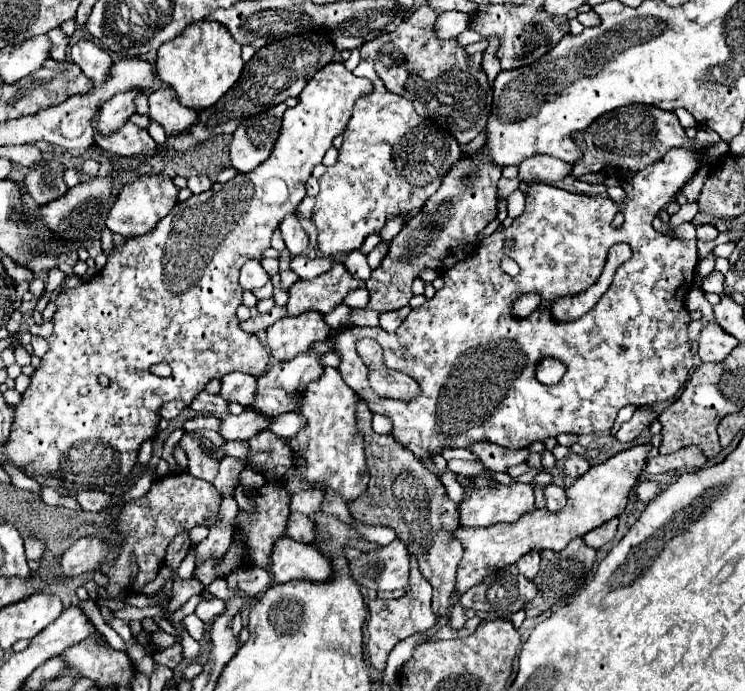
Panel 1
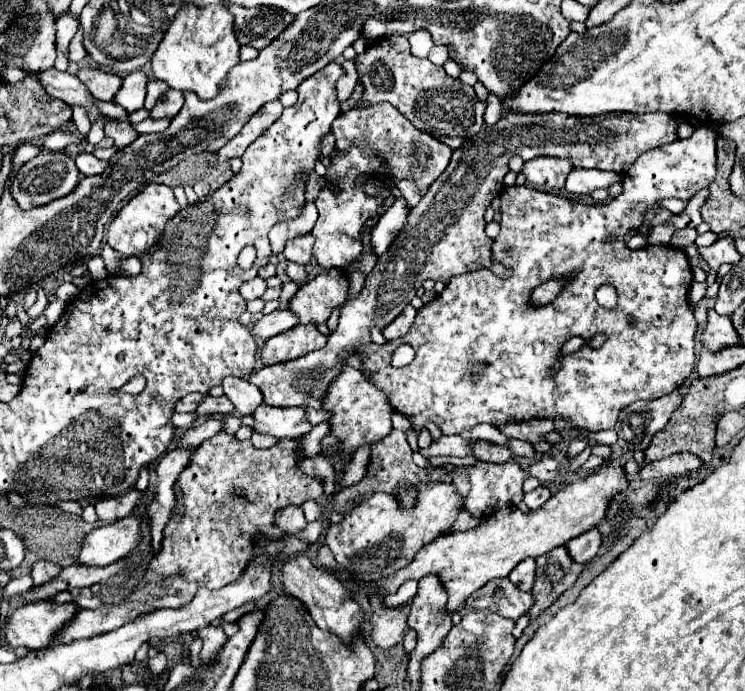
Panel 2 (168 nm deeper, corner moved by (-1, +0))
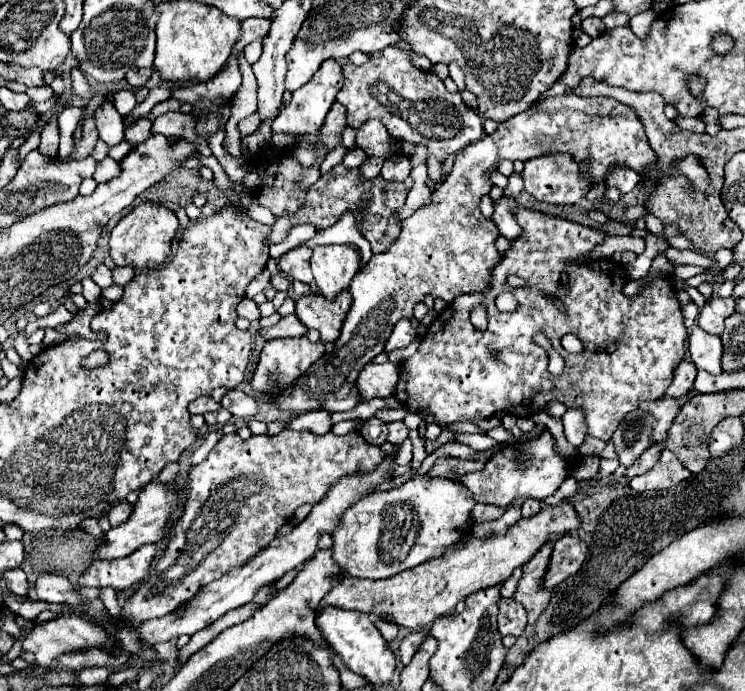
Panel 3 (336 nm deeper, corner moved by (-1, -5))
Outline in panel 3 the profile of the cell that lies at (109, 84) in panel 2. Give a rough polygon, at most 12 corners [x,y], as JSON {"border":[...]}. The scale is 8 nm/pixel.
{"border":[[110,97],[94,111],[100,139],[116,145],[124,139],[124,119]]}

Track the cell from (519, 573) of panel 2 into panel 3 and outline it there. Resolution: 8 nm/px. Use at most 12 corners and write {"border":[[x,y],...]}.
{"border":[[514,569],[512,577],[502,583],[500,595],[514,597],[522,569]]}

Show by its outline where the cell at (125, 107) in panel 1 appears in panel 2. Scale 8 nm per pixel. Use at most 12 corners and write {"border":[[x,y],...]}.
{"border":[[138,70],[124,78],[116,102],[128,112],[144,104],[148,76]]}

